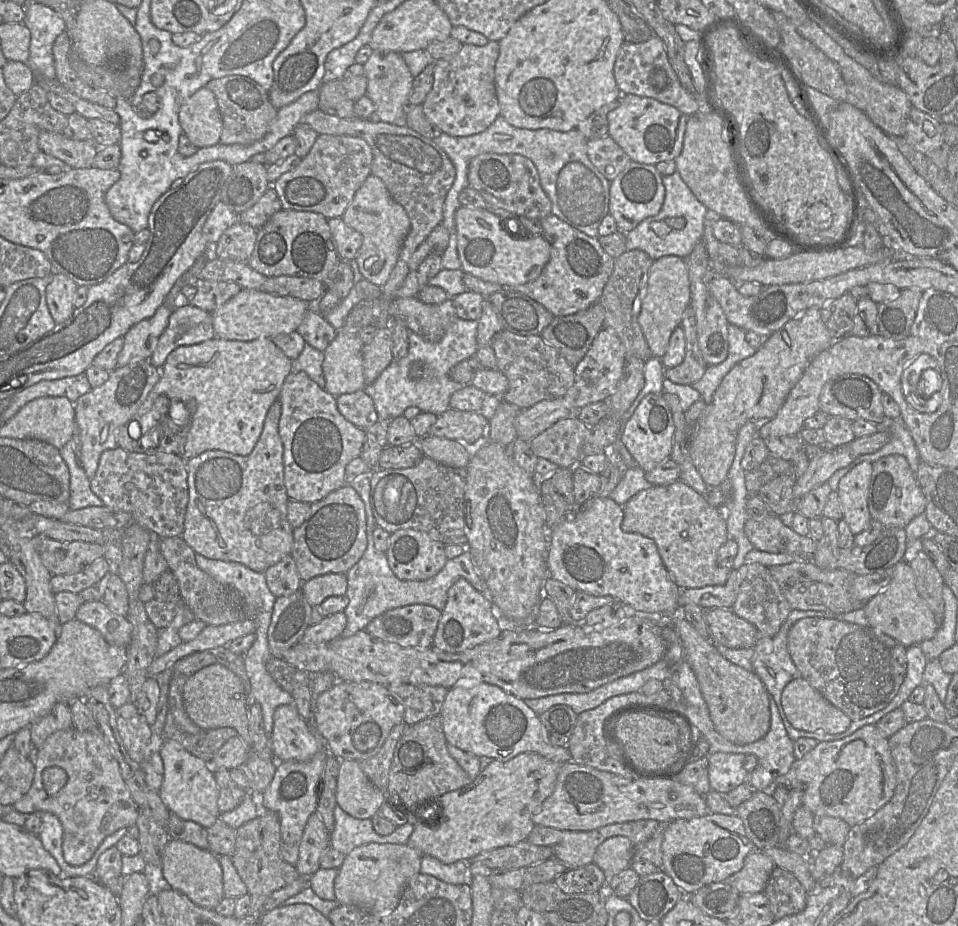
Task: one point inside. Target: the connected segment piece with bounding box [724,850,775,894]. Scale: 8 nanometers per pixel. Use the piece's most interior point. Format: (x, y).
(757, 867)

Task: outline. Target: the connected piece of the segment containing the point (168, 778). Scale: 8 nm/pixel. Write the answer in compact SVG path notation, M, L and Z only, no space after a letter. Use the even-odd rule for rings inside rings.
M163 740L159 753L163 759L163 782L158 791L163 803L171 813L204 828L211 827L220 816L218 808L219 789L213 769L207 762L192 755L174 740Z

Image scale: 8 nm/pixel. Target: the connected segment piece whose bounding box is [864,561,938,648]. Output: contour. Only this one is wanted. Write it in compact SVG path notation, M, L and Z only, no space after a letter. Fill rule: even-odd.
M904 561L891 568L889 584L865 604L864 611L870 627L892 637L905 648L931 639L938 629L933 612L916 589L915 574Z

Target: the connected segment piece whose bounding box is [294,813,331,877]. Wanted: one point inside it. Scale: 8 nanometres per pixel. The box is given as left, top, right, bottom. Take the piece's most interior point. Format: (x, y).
(315, 840)

